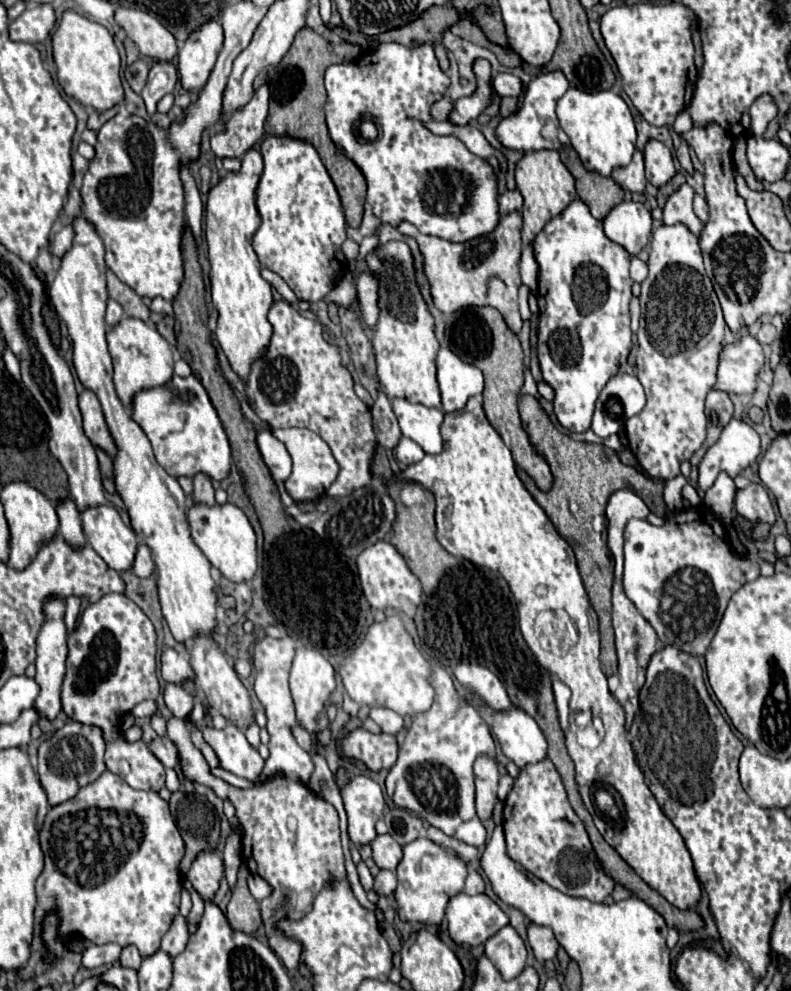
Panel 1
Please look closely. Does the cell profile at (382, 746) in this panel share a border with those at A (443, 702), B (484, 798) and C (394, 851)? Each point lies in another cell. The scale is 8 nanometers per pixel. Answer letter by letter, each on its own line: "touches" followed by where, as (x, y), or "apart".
A: touches (395, 760)
B: apart
C: apart

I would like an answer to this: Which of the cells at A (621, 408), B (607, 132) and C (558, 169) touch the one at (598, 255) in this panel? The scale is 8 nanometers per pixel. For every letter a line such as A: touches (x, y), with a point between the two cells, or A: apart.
A: touches (599, 396)
B: apart
C: touches (554, 217)

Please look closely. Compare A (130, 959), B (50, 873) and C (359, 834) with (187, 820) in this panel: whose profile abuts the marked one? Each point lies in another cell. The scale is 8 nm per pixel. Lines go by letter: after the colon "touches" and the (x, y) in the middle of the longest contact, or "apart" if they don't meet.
A: apart
B: touches (180, 836)
C: apart

